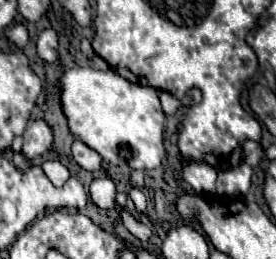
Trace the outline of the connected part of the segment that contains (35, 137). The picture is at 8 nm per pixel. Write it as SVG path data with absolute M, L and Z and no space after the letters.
M33 121L27 125L23 133L23 149L21 155L25 161L31 161L35 157L41 157L53 143L53 133L47 127L45 121Z

